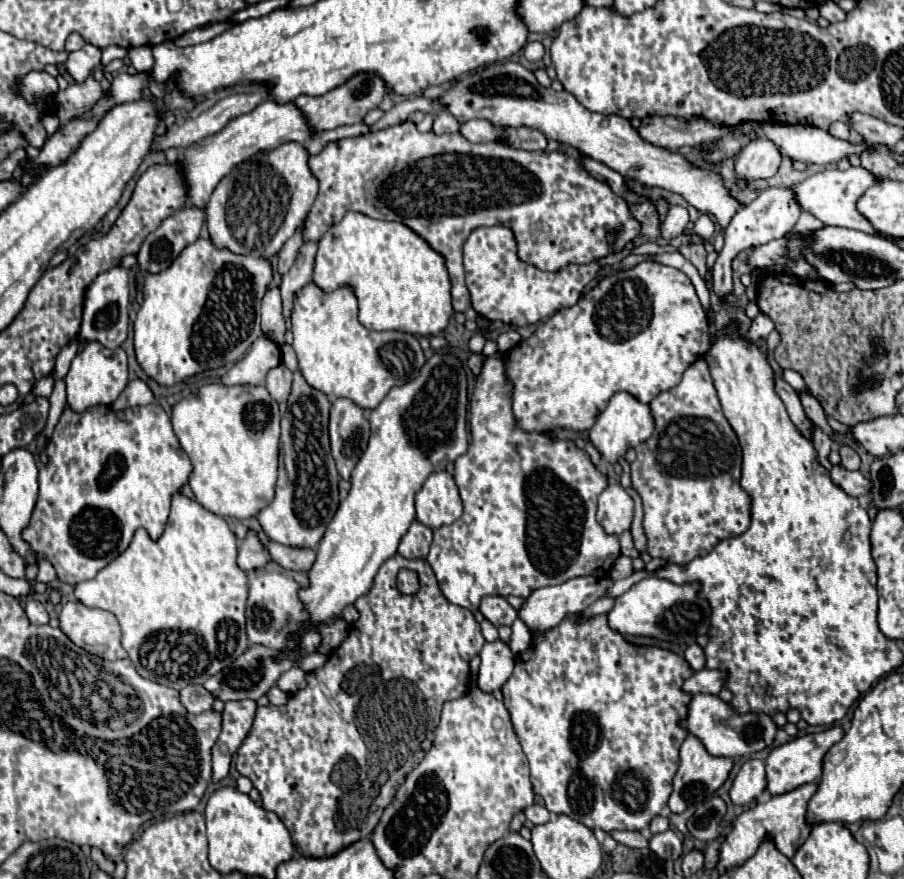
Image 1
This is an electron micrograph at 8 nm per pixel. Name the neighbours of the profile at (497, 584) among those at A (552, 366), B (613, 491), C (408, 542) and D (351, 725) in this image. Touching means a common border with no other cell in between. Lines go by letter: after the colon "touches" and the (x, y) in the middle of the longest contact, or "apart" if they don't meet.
A: touches (512, 403)
B: touches (596, 513)
C: touches (429, 545)
D: touches (443, 594)

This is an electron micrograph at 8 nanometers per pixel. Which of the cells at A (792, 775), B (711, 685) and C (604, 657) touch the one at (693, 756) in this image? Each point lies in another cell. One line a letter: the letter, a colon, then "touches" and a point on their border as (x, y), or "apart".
A: apart
B: apart
C: touches (677, 769)

